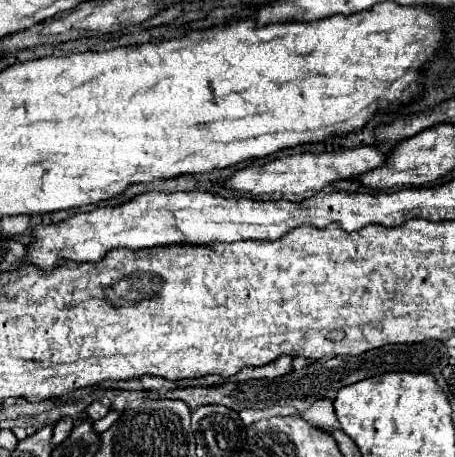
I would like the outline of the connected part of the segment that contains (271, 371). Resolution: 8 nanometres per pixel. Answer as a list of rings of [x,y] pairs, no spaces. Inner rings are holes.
[[[282,355],[278,359],[274,359],[272,363],[266,363],[262,367],[244,367],[240,373],[236,373],[234,377],[230,377],[230,381],[246,381],[246,379],[272,379],[272,377],[280,377],[284,373],[292,371],[292,355]]]

